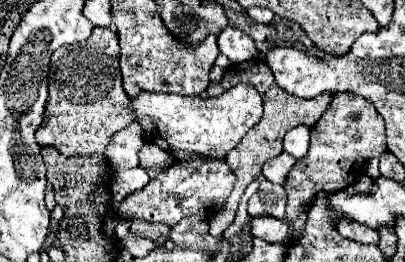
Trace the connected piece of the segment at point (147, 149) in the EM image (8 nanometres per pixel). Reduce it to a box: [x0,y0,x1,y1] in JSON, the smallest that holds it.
[139,142,173,178]

